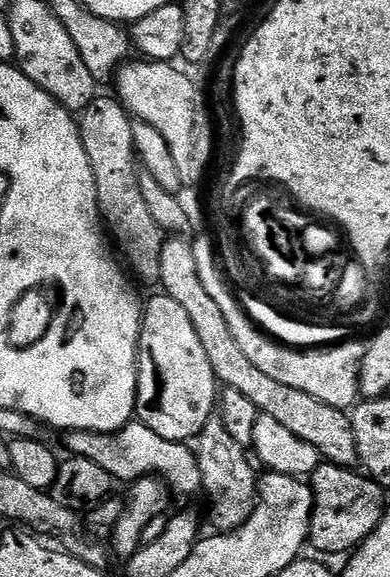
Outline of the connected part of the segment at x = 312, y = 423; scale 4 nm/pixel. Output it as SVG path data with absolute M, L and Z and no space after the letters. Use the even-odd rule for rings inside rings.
M185 235L166 236L163 243L163 263L161 264L160 288L163 287L164 296L175 299L183 311L187 311L187 319L191 319L191 327L195 327L195 335L199 335L199 344L211 362L211 371L217 376L218 382L226 389L239 391L246 399L255 403L258 414L271 415L287 431L299 435L299 439L307 439L315 451L330 465L342 465L344 469L352 469L358 464L357 444L353 430L352 416L346 410L336 409L319 399L315 395L307 395L307 391L299 391L296 387L287 387L271 375L259 371L243 350L239 343L235 343L235 334L227 324L222 309L207 295L203 282L199 279L199 270L195 268L195 251L193 241Z

